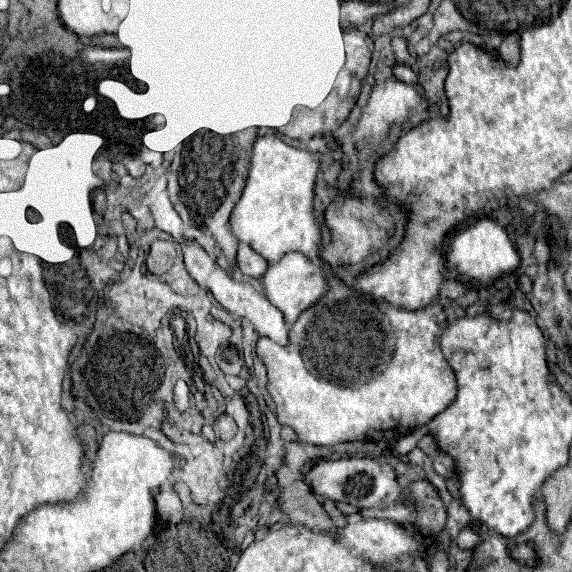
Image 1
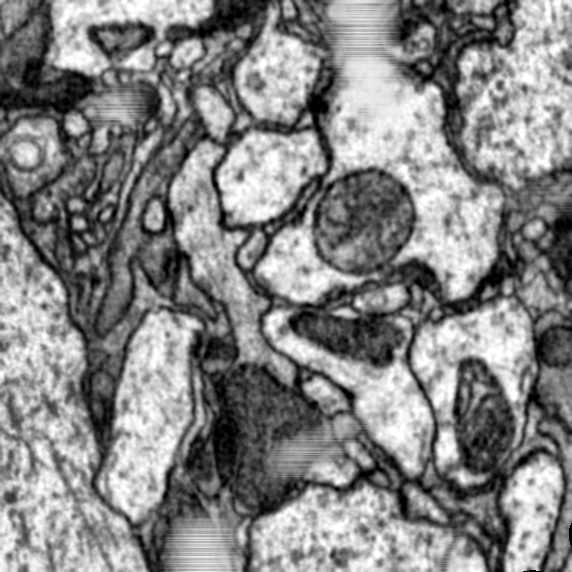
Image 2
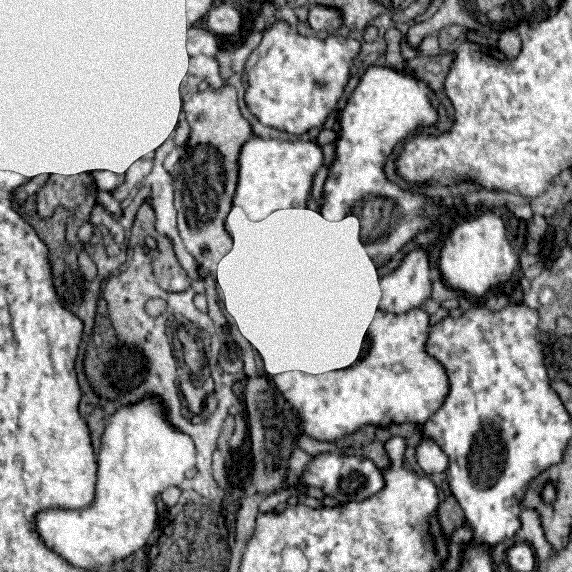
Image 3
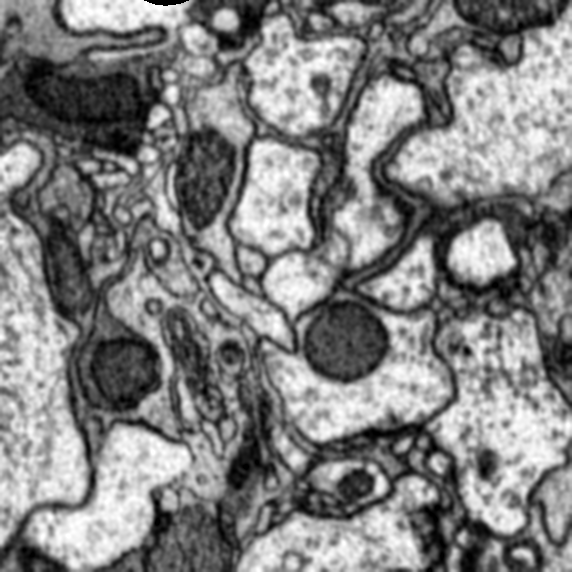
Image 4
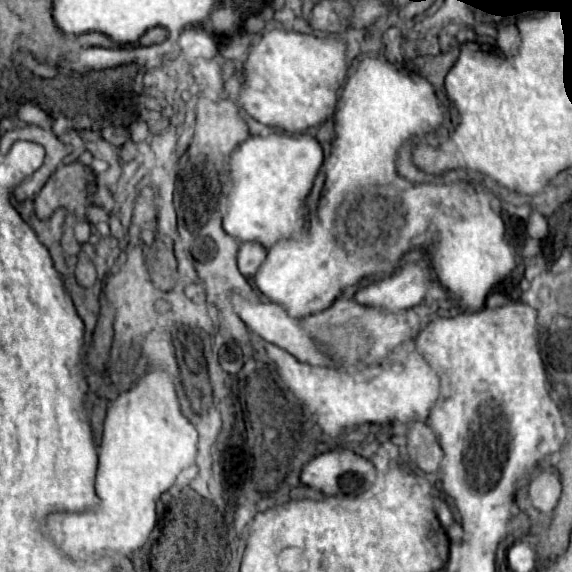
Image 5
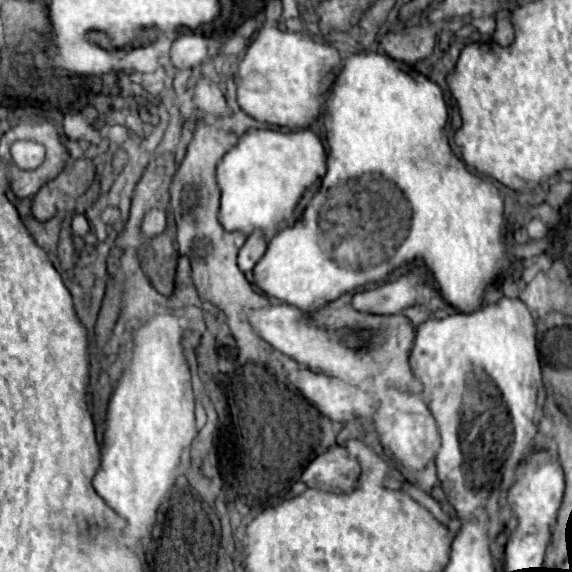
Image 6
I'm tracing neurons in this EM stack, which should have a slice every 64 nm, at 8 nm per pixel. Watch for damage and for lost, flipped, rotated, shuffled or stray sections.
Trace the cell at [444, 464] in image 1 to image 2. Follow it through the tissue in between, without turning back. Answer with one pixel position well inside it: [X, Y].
[367, 355]

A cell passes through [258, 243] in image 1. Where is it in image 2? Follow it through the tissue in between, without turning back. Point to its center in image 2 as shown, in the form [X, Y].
[263, 173]

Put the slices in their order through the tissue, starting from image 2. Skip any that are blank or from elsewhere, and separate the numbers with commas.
2, 6, 5, 3, 4, 1

